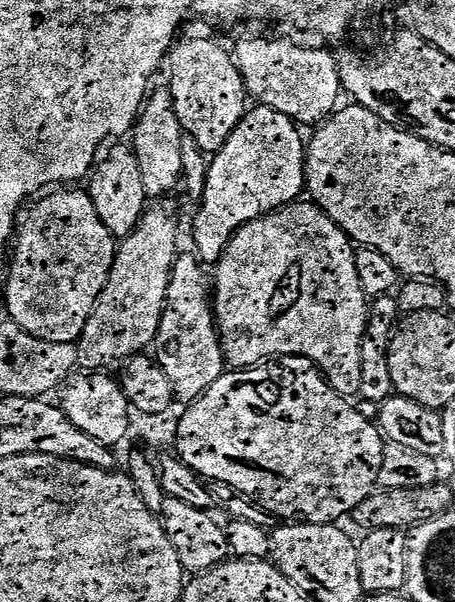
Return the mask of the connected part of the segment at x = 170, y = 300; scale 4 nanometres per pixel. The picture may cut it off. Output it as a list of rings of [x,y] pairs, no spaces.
[[[181,252],[177,256],[154,342],[154,356],[170,379],[173,394],[184,403],[197,401],[226,372],[214,312],[214,281],[209,270],[207,273],[204,269],[205,262],[195,252]]]

